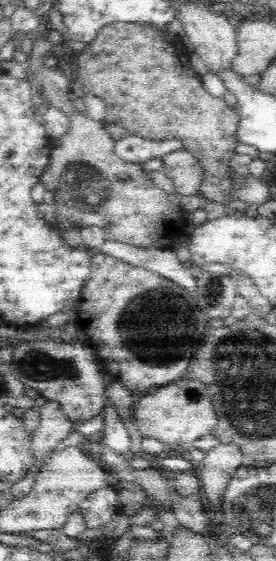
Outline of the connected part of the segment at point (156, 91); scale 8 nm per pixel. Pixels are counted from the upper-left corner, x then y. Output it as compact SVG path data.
M116 22L99 29L96 37L90 43L87 43L87 46L73 58L74 73L72 76L74 79L78 80L80 89L84 94L89 93L96 95L104 100L106 104L106 115L102 122L105 130L111 135L114 142L120 141L120 139L126 137L126 135L136 135L136 137L142 137L154 142L178 141L184 146L184 150L194 156L205 170L206 177L203 179L201 187L199 188L198 196L203 201L229 204L230 202L238 200L238 198L233 195L235 182L233 179L233 170L231 169L231 160L237 155L237 148L240 143L237 139L237 125L239 120L237 107L235 110L232 110L226 106L226 102L224 102L223 98L212 97L205 92L201 82L201 76L195 73L192 67L190 67L190 55L190 52L187 52L186 48L184 48L181 38L169 33L165 29L156 29L155 27L144 24Z

